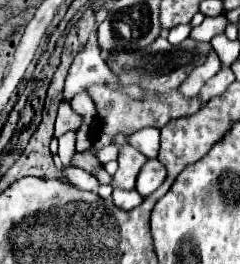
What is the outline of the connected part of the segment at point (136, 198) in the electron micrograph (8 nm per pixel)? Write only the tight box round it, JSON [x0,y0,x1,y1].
[112,190,144,210]

